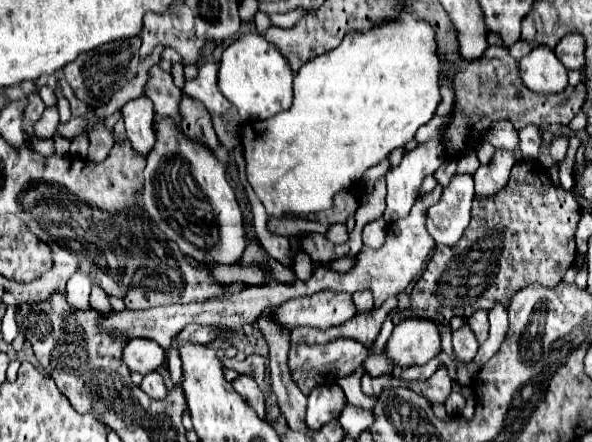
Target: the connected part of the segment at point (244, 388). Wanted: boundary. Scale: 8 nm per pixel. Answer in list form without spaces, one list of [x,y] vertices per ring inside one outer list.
[[[245,374],[237,376],[237,378],[233,380],[233,388],[235,388],[235,390],[241,394],[241,398],[257,412],[259,418],[265,416],[265,398],[263,398],[259,386],[255,384],[255,380],[253,380],[251,376],[245,376]]]

